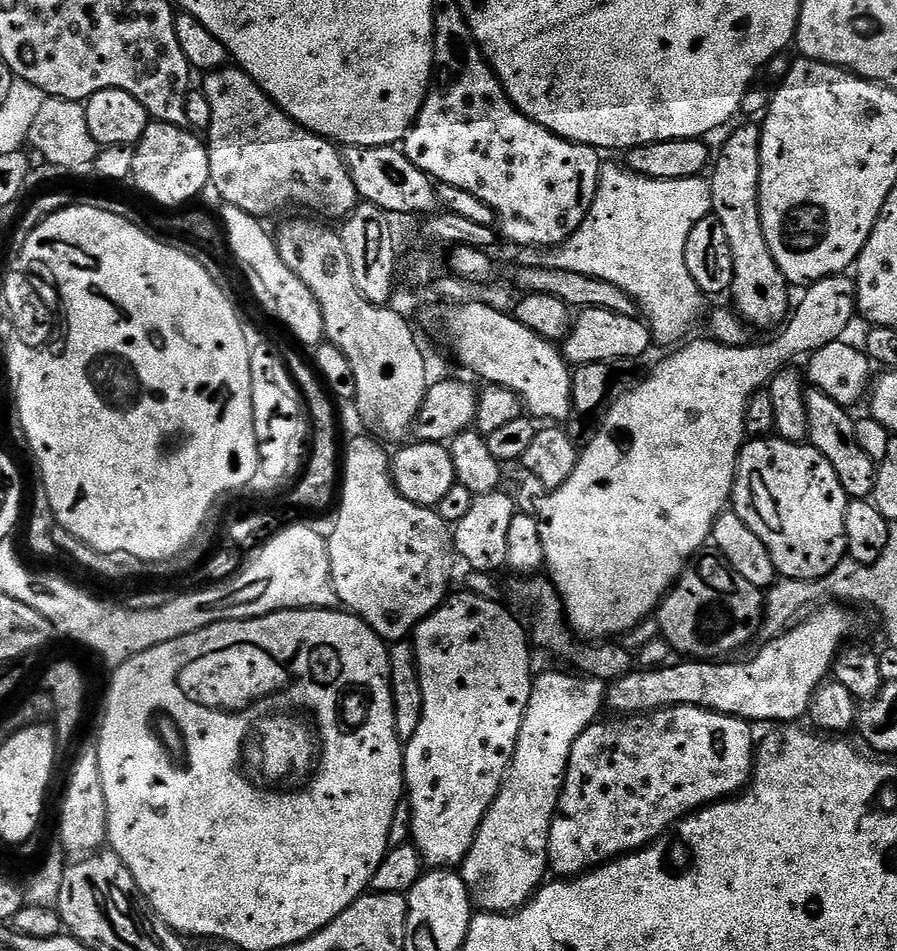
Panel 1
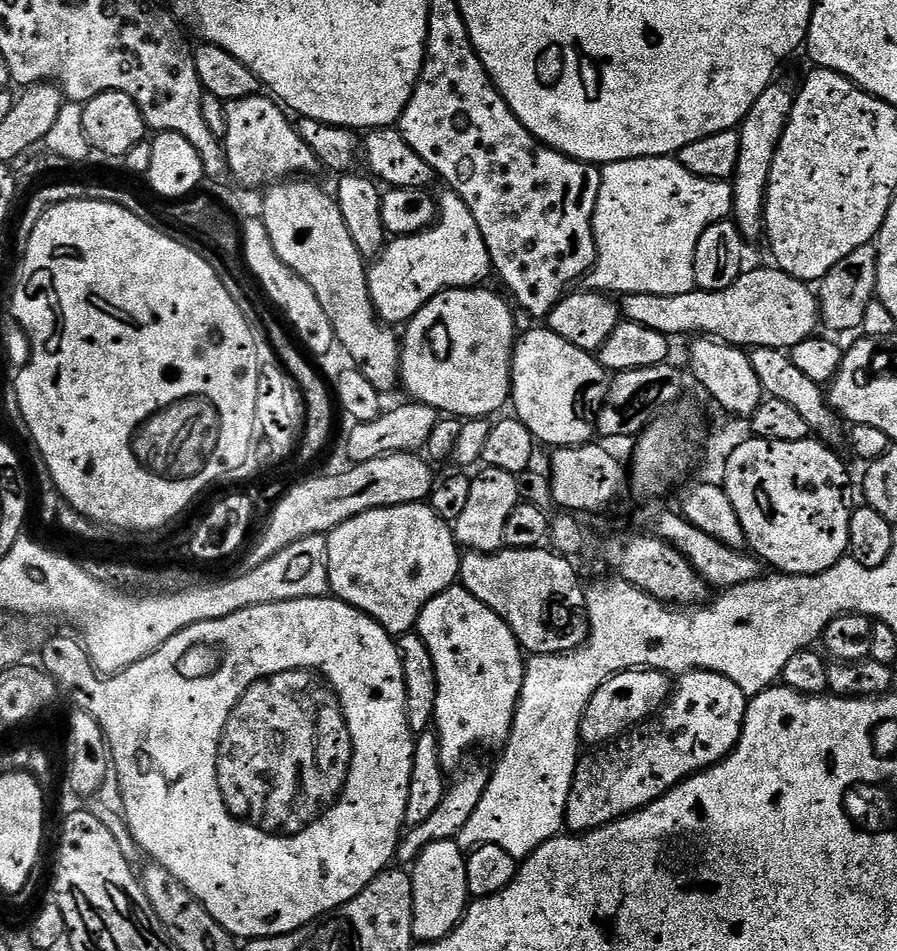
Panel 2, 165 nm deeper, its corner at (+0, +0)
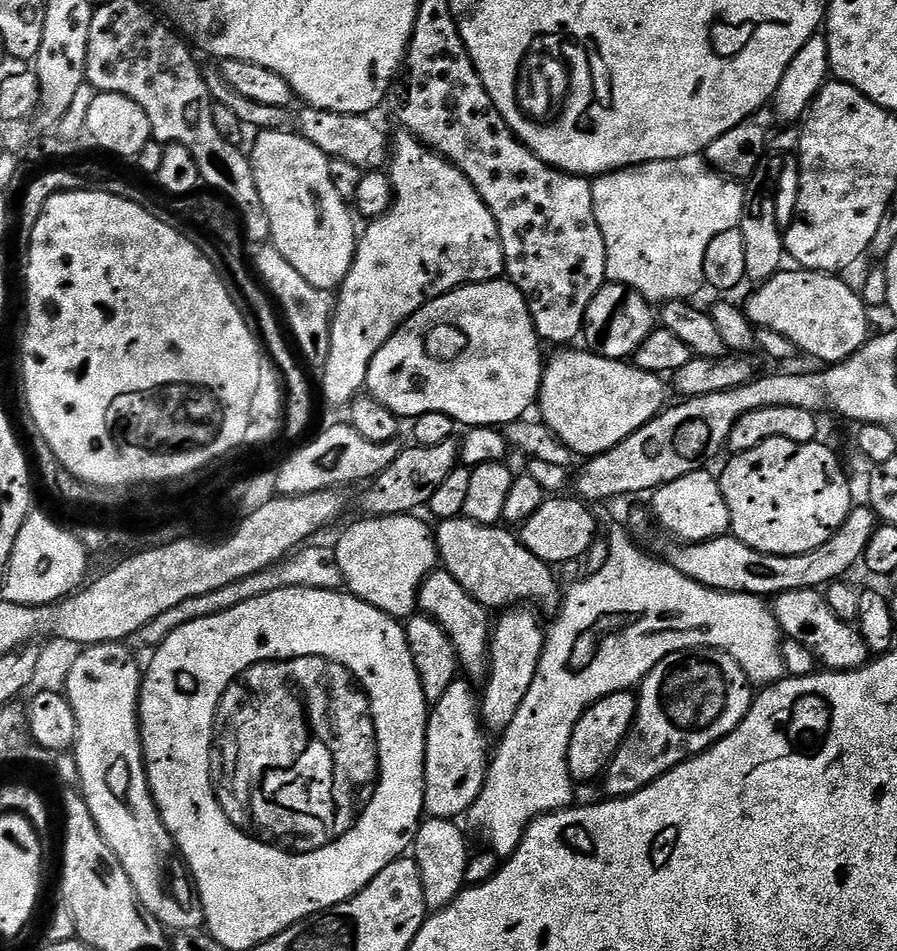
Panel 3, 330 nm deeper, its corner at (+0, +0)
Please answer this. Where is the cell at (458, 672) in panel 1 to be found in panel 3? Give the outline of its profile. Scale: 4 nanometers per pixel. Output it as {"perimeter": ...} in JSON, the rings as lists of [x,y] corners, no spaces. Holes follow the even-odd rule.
{"perimeter":[[[434,570],[420,585],[418,608],[423,615],[437,620],[442,626],[442,630],[446,630],[456,651],[459,667],[463,671],[465,668],[469,672],[469,674],[467,673],[469,677],[483,677],[488,666],[489,609],[478,603],[470,594],[466,594],[466,590],[462,590],[462,586],[458,586],[458,582],[454,582],[452,575],[443,570]]]}

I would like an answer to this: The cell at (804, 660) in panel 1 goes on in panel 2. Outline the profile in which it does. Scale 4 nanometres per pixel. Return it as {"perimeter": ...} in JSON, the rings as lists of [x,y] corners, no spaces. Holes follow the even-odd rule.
{"perimeter":[[[638,668],[631,672],[619,672],[605,684],[598,686],[594,698],[586,706],[580,723],[580,738],[585,745],[603,746],[638,724],[657,715],[668,703],[674,684],[665,673],[654,668]]]}

